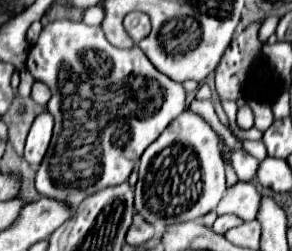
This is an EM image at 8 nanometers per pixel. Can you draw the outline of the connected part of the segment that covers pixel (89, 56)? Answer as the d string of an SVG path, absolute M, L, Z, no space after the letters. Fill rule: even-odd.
M64 18L46 24L36 44L30 46L28 66L34 80L44 82L52 90L52 100L46 108L56 120L48 154L36 172L36 190L40 196L64 202L72 210L88 194L126 182L142 152L186 110L186 92L180 82L158 72L140 48L120 50L106 40L102 28L84 22Z

